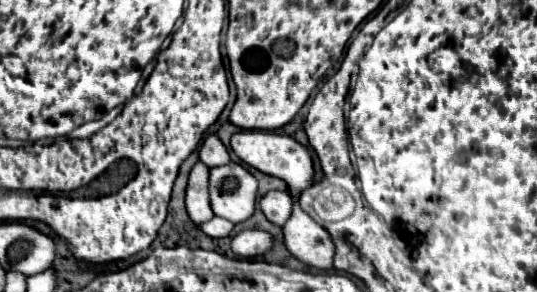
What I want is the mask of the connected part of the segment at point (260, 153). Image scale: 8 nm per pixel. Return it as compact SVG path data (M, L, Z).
M238 131L232 135L230 145L246 165L266 175L284 179L284 183L294 191L306 191L314 183L314 163L310 151L288 135L276 135L270 131Z

